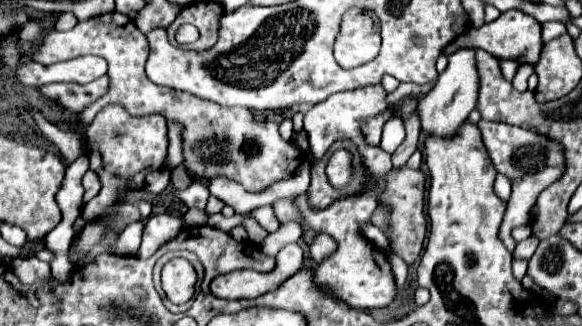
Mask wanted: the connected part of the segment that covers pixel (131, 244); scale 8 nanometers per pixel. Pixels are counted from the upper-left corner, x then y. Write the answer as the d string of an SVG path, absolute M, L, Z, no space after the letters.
M138 223L134 225L128 225L124 229L124 233L120 235L120 239L116 241L116 247L110 249L114 255L124 255L124 257L130 257L130 255L136 255L138 247L140 247L140 235L142 235L142 227Z

